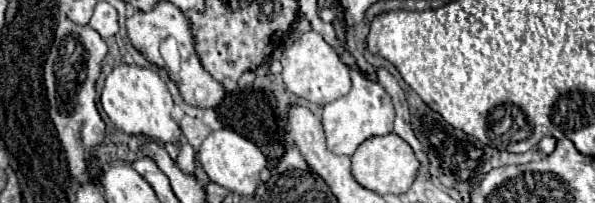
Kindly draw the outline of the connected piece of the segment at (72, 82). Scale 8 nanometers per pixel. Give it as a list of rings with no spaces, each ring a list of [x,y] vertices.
[[[61,19],[57,23],[55,39],[43,67],[43,79],[49,101],[49,117],[55,125],[69,163],[69,173],[75,181],[87,171],[85,155],[105,139],[105,123],[95,105],[95,83],[101,75],[101,63],[105,55],[105,41],[89,25],[75,25],[69,19]]]

